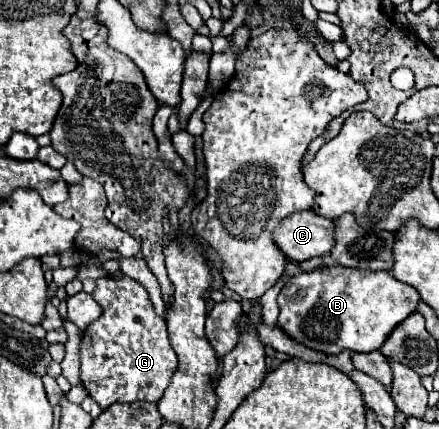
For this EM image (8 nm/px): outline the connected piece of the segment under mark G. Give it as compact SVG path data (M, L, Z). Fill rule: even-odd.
M116 274L112 278L100 278L96 280L96 292L92 298L100 304L102 316L92 322L84 334L82 334L82 350L80 350L80 376L82 384L88 390L88 394L100 404L102 410L110 408L116 402L136 402L136 400L146 400L146 402L158 402L168 388L168 382L178 366L176 354L168 342L168 332L166 332L166 322L160 318L148 298L148 292L128 276Z

